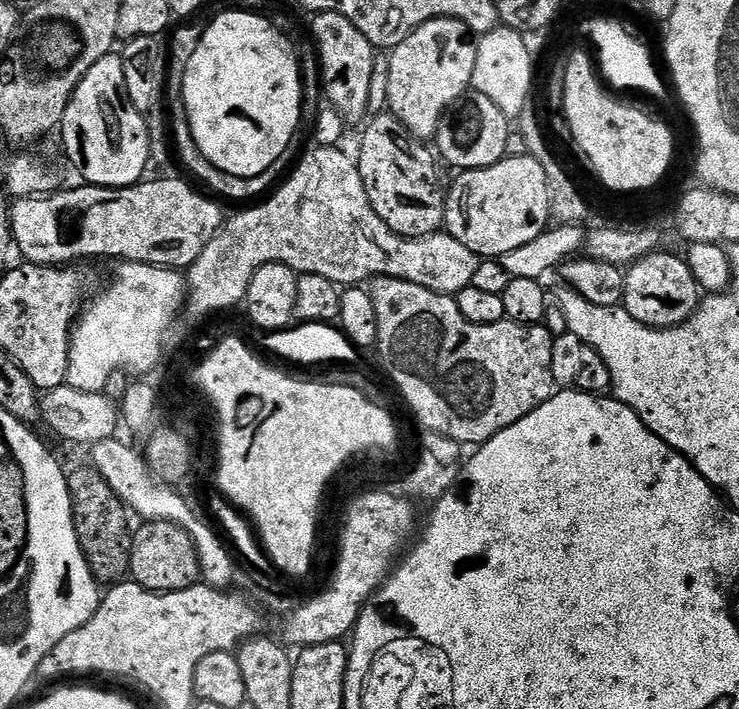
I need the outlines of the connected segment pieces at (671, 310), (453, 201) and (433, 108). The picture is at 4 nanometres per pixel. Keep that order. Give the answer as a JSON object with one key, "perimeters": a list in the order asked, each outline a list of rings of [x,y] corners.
{"perimeters":[[[[657,250],[636,261],[624,273],[622,306],[638,322],[648,328],[672,328],[686,322],[696,312],[702,299],[702,289],[690,274],[690,266],[683,255]]],[[[509,156],[489,168],[470,168],[457,176],[460,177],[453,182],[452,189],[446,192],[443,227],[448,235],[458,238],[458,242],[479,258],[505,256],[510,250],[518,250],[518,246],[526,246],[526,242],[534,242],[538,234],[548,231],[553,219],[552,187],[548,184],[546,170],[542,170],[542,162],[533,156]]],[[[438,18],[418,26],[418,30],[414,30],[414,34],[406,38],[406,42],[391,49],[388,57],[390,82],[387,111],[397,116],[402,126],[406,126],[406,130],[410,130],[410,134],[417,140],[431,141],[436,135],[438,122],[444,116],[444,112],[471,89],[475,57],[476,40],[462,22],[454,18]]]]}

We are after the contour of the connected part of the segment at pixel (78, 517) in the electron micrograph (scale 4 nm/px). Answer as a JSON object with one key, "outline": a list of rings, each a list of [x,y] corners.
{"outline":[[[91,466],[76,468],[66,476],[68,502],[78,534],[82,554],[92,571],[92,579],[101,586],[121,583],[130,572],[133,525],[128,525],[129,509],[125,508],[118,494],[110,490],[110,482]]]}

